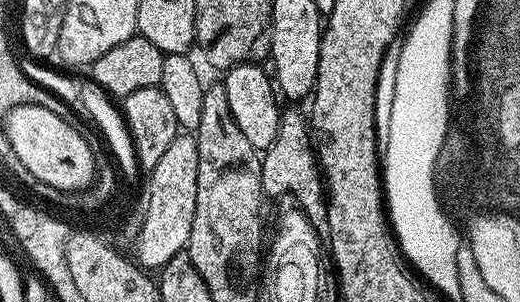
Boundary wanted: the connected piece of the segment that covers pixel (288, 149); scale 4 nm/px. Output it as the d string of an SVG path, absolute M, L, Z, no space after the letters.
M298 107L284 111L279 117L277 126L277 138L273 138L270 148L262 153L263 165L263 190L268 197L271 196L295 196L294 202L312 227L320 241L330 241L329 214L323 216L323 209L327 207L325 184L321 179L321 169L317 159L316 149L313 147L313 132L309 127L309 120Z

